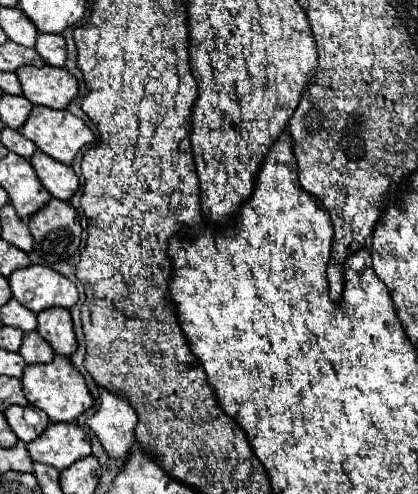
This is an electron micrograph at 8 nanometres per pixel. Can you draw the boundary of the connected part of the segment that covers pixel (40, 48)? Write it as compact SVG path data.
M40 34L36 40L36 52L50 66L64 66L66 62L66 40L62 34Z

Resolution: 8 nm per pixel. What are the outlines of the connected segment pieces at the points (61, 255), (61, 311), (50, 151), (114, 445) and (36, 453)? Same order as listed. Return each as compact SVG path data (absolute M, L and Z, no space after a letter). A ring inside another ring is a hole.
M52 198L30 218L28 226L34 236L34 252L46 264L68 260L78 252L82 226L70 202Z
M46 308L38 314L38 328L36 332L54 346L56 354L70 356L76 352L76 336L74 336L74 326L72 326L72 316L70 310L66 308Z
M34 106L34 110L30 112L30 116L20 132L26 138L30 138L42 152L46 152L48 156L52 156L54 160L58 160L62 164L72 164L72 160L80 148L94 144L94 134L84 124L84 120L80 120L78 116L74 116L68 110L50 110L46 106Z
M100 388L100 408L86 420L86 426L98 436L110 458L118 462L128 460L136 442L136 412L122 396Z
M74 422L50 424L42 436L28 444L28 452L34 462L66 470L76 460L90 456L90 440L86 432Z

